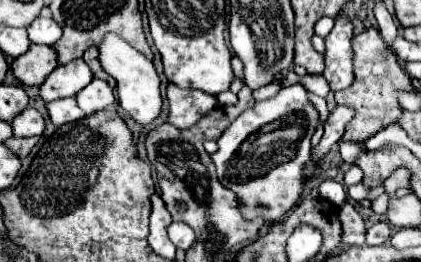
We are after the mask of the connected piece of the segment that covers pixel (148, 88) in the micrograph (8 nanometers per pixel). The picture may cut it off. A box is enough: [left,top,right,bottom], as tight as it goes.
[99,34,163,126]

